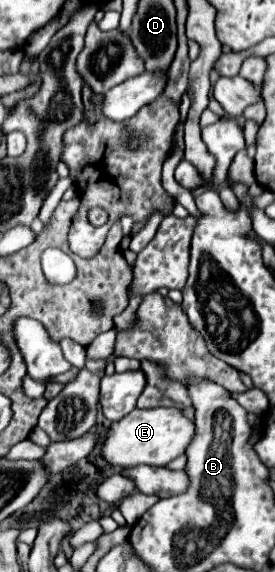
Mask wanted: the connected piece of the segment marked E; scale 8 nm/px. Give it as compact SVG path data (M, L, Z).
M134 408L128 416L112 422L102 440L102 458L112 466L166 466L188 446L194 436L194 422L186 420L176 408Z

